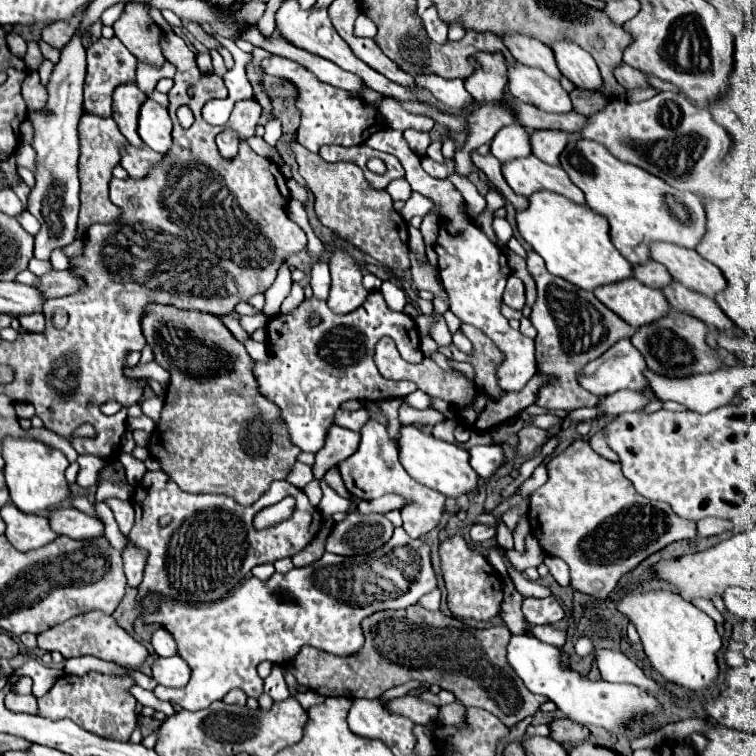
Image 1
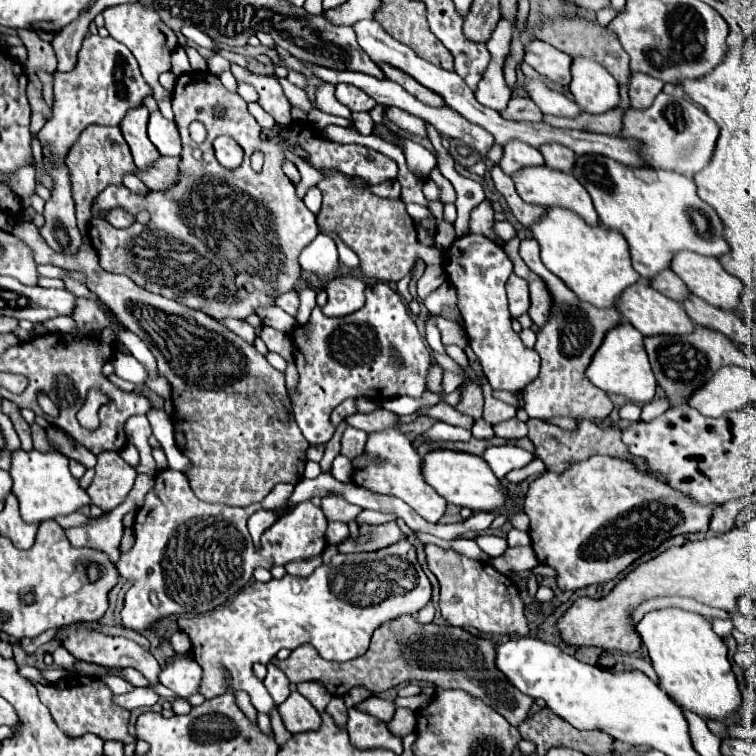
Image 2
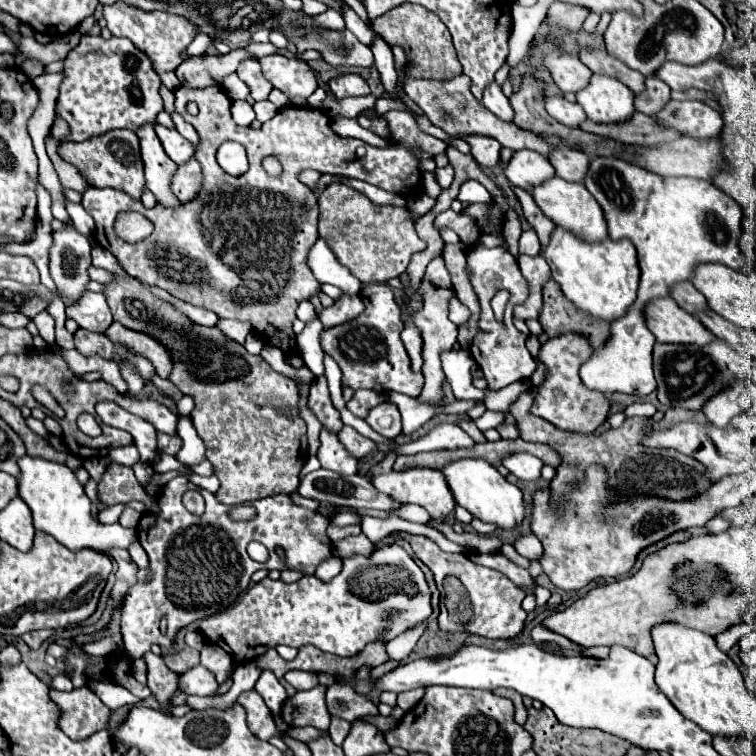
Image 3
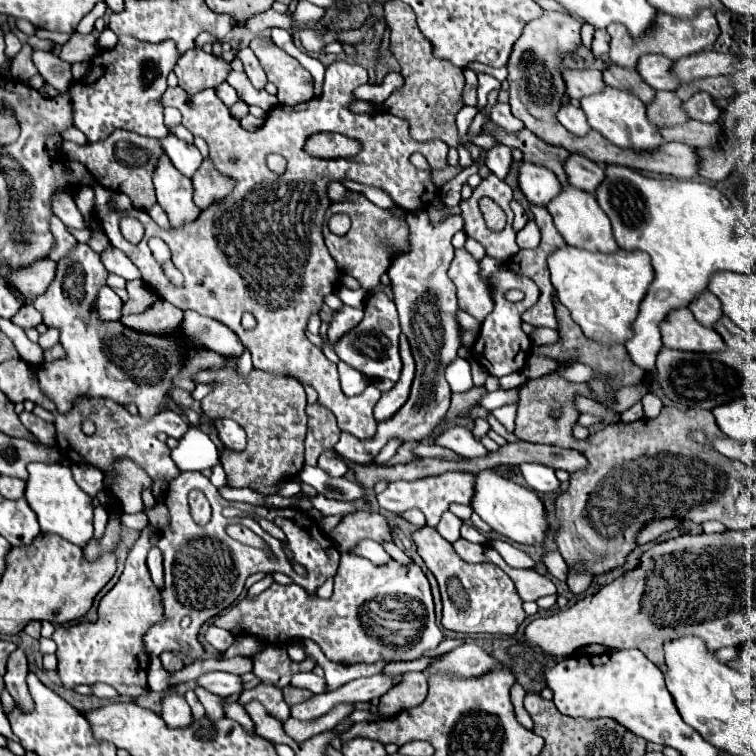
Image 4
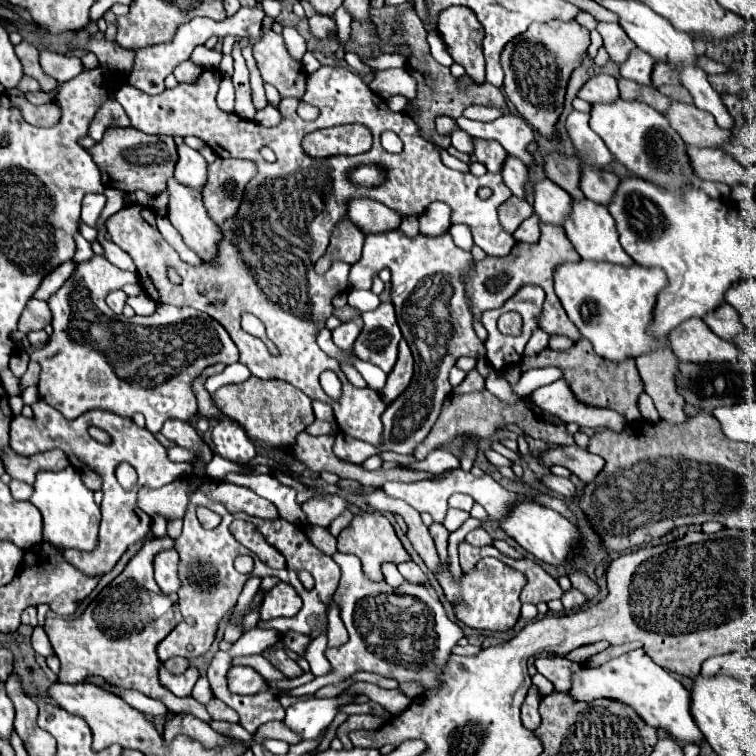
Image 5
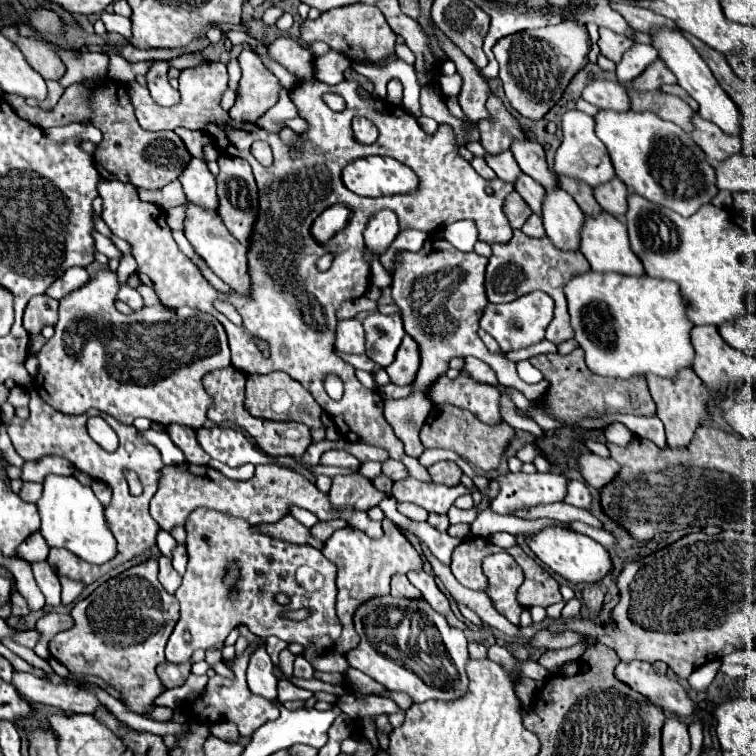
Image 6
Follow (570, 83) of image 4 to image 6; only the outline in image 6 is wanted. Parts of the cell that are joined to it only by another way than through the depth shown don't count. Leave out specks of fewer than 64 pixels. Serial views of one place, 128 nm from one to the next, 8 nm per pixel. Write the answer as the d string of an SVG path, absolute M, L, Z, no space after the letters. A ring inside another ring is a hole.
M592 80L582 98L600 110L614 110L614 112L628 112L630 110L630 96L618 82L608 80Z

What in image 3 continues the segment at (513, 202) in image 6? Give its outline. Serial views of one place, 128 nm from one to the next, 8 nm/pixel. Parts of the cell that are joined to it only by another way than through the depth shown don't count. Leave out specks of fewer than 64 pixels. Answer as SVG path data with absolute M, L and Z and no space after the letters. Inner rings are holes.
M508 208L508 212L506 212L506 224L504 224L504 236L506 236L508 246L510 246L510 252L512 252L514 256L518 256L516 246L518 246L520 234L522 234L520 218L518 218L518 214L514 212L514 208Z

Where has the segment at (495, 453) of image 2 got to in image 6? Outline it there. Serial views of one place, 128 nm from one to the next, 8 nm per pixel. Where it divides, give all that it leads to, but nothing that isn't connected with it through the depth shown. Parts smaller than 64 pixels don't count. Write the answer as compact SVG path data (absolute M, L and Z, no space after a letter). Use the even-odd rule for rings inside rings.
M570 480L568 482L568 494L566 494L566 502L578 508L588 510L592 506L592 494L588 492L586 484L578 482L578 480Z

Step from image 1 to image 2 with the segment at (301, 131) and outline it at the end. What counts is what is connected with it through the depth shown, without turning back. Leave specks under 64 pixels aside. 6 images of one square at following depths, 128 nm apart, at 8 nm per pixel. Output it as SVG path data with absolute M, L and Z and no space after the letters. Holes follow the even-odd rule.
M216 52L213 55L213 57L209 58L207 60L207 63L208 63L208 70L210 71L210 73L216 76L219 76L223 71L228 70L230 67L229 61L225 59L223 56L221 56L218 52ZM320 84L320 86L318 86L314 104L316 104L318 110L322 110L322 112L326 112L326 114L350 118L350 108L336 100L336 96L334 96L334 86L332 86L332 84Z

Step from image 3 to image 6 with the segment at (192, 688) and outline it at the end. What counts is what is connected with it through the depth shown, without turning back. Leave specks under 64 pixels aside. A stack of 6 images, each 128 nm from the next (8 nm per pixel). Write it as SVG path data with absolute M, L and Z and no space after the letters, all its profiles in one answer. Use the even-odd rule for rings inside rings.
M260 644L256 652L252 652L248 662L248 688L268 700L278 698L278 678L274 674L274 664L266 652L266 644Z

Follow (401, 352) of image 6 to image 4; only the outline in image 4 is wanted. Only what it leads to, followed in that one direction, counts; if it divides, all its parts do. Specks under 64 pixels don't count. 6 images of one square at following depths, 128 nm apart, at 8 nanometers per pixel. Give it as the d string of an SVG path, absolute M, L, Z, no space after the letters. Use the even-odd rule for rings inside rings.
M400 336L400 356L402 356L402 374L400 374L400 380L394 384L392 390L382 394L382 400L374 408L374 418L378 422L390 418L396 410L400 410L400 406L408 398L410 384L412 384L412 378L414 378L414 358L410 354L410 346L408 346L408 340L404 336Z

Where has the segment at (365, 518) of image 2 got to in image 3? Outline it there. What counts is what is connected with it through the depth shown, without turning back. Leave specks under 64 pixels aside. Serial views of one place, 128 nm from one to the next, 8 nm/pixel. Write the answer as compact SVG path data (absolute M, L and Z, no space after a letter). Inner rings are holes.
M340 512L340 514L330 518L330 524L334 524L334 526L346 526L346 524L358 524L358 522L360 520L350 512Z

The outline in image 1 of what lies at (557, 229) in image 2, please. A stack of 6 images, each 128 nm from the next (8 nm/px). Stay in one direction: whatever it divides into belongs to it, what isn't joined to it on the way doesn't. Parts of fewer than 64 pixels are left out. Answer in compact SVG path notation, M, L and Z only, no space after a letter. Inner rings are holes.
M544 190L532 194L528 200L530 206L516 214L518 230L522 238L544 258L550 274L588 292L632 278L632 264L628 264L628 260L616 252L616 246L610 240L610 224L604 220L604 216L592 212L588 206L574 204L560 194Z

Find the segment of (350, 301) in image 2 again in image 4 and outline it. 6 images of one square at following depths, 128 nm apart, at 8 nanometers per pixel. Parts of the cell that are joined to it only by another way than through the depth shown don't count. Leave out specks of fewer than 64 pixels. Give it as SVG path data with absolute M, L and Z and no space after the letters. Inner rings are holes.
M350 306L340 308L336 312L336 316L332 318L330 328L328 328L328 340L330 340L330 344L334 346L336 340L340 340L340 336L344 336L344 332L350 332L352 326L356 326L360 320L362 320L362 310L350 308Z

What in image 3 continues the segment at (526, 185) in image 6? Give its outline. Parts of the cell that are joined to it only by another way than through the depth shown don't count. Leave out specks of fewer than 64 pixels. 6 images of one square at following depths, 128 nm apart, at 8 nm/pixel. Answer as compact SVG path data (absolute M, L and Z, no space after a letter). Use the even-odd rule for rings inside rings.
M466 136L472 146L472 156L480 162L480 166L496 166L500 162L500 142L486 136Z

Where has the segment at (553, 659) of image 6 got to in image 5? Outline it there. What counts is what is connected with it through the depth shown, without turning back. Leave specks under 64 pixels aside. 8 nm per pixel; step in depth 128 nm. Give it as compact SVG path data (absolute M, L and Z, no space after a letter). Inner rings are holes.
M596 642L596 644L590 644L590 646L582 646L582 648L576 648L576 650L572 650L572 652L568 652L568 660L574 660L574 662L580 662L580 664L584 664L590 656L594 656L594 654L598 654L598 652L602 652L604 648L608 648L610 644L608 642Z

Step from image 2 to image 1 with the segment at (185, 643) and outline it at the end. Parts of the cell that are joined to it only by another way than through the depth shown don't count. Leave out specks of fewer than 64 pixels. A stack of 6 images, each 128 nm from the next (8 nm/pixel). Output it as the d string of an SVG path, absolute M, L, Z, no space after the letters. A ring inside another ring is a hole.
M158 628L158 630L154 632L154 636L152 636L152 646L154 646L154 650L156 650L158 656L172 656L172 654L178 652L176 640L174 640L174 636L172 636L166 628Z

